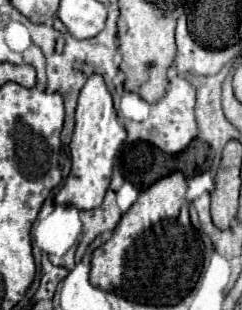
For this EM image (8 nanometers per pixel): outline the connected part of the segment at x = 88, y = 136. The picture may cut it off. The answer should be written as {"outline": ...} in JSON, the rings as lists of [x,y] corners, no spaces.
{"outline":[[[93,74],[89,76],[87,84],[79,93],[77,110],[75,110],[75,130],[71,138],[71,172],[67,180],[63,182],[61,190],[55,196],[55,204],[59,206],[75,206],[77,210],[93,210],[99,208],[99,204],[105,198],[105,192],[109,188],[111,170],[113,170],[113,158],[123,144],[127,132],[119,124],[113,98],[109,94],[109,88],[105,86],[103,78]]]}

